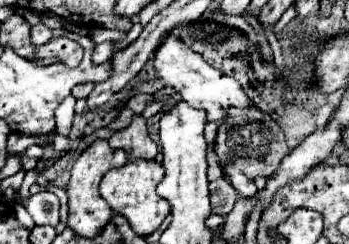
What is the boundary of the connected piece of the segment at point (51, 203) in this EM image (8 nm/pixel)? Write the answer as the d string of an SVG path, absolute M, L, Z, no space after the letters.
M40 191L30 195L30 199L24 203L36 225L52 225L56 227L60 221L58 215L58 197L52 191Z

